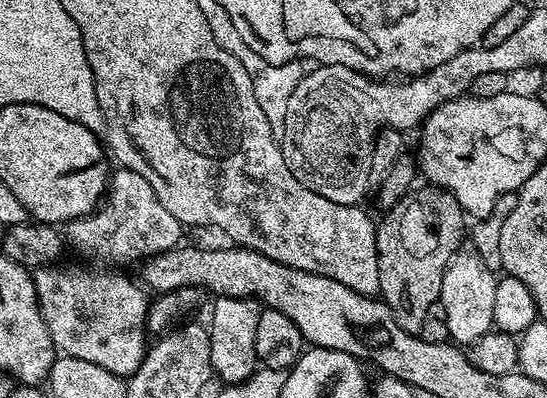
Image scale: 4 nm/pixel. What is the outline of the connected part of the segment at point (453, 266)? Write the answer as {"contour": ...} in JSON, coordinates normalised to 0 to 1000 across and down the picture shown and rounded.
{"contour":[[[834,641],[817,663],[806,701],[803,754],[814,771],[821,849],[846,872],[859,872],[901,827],[901,751],[909,734],[909,686],[888,671],[870,641]]]}

